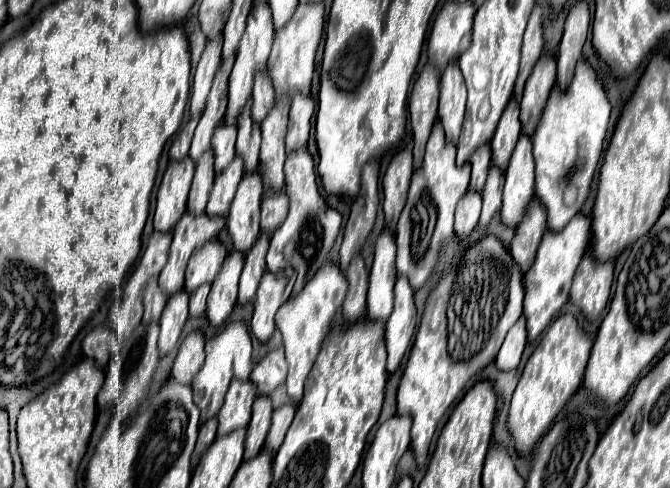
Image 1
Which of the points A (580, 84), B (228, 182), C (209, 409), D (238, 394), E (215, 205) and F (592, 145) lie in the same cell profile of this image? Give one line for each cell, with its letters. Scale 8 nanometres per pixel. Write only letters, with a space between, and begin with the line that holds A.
A F
B E
C
D

